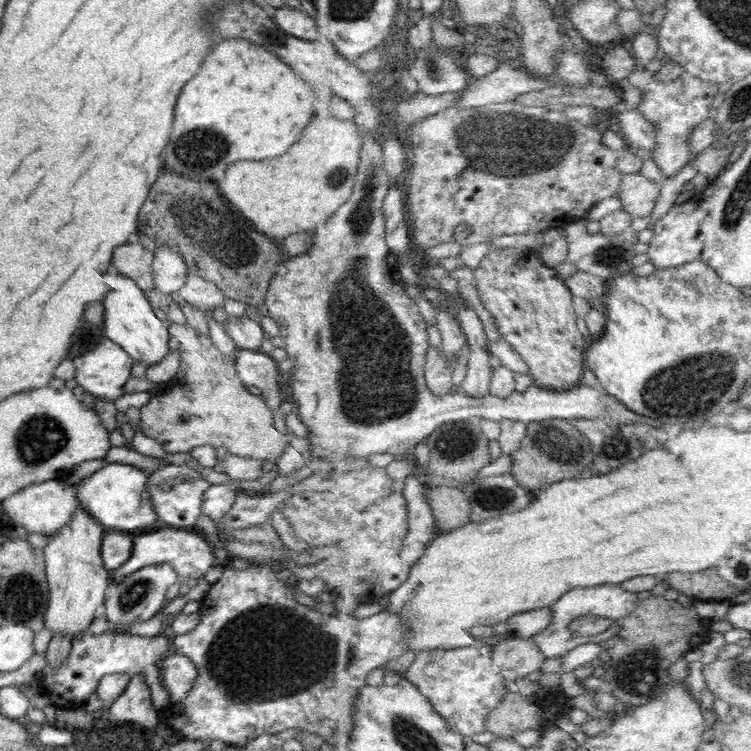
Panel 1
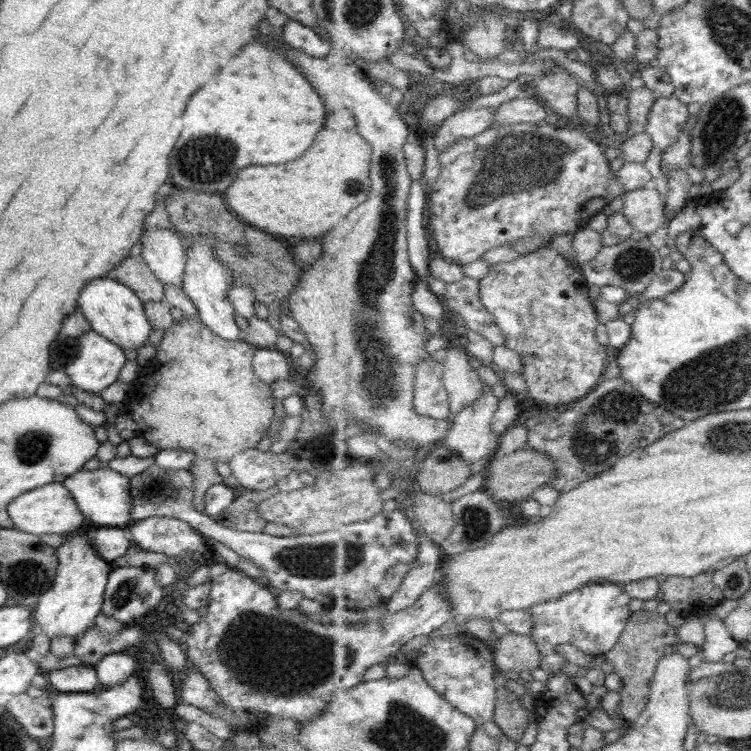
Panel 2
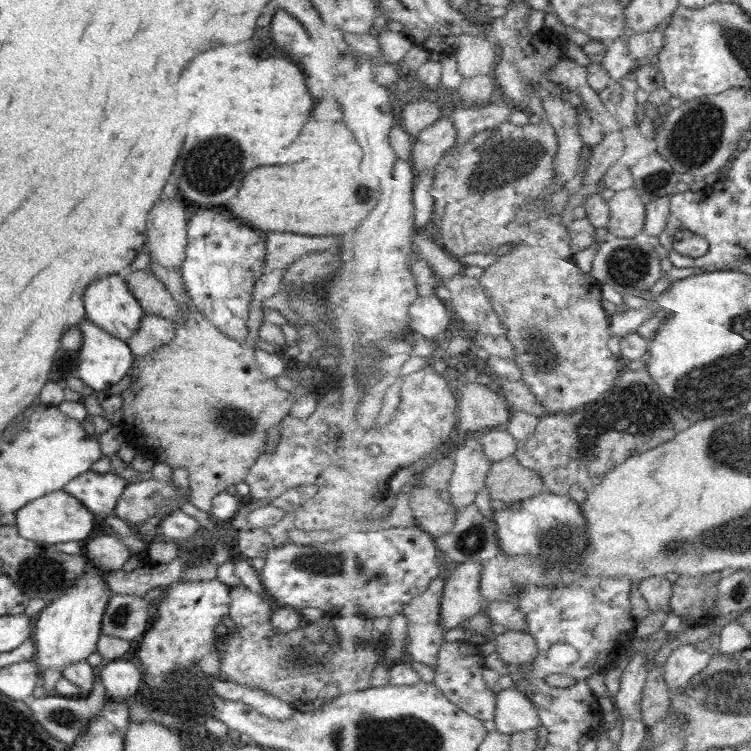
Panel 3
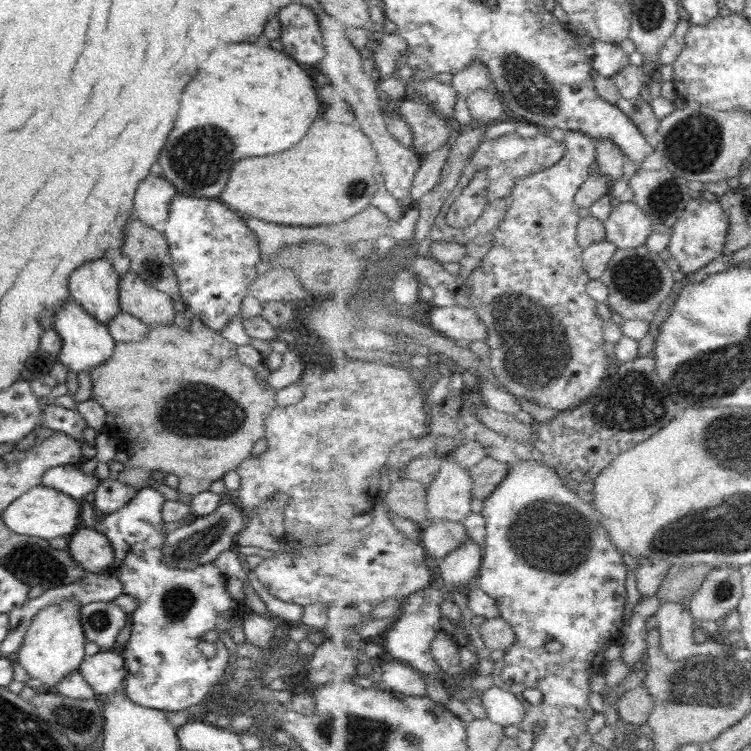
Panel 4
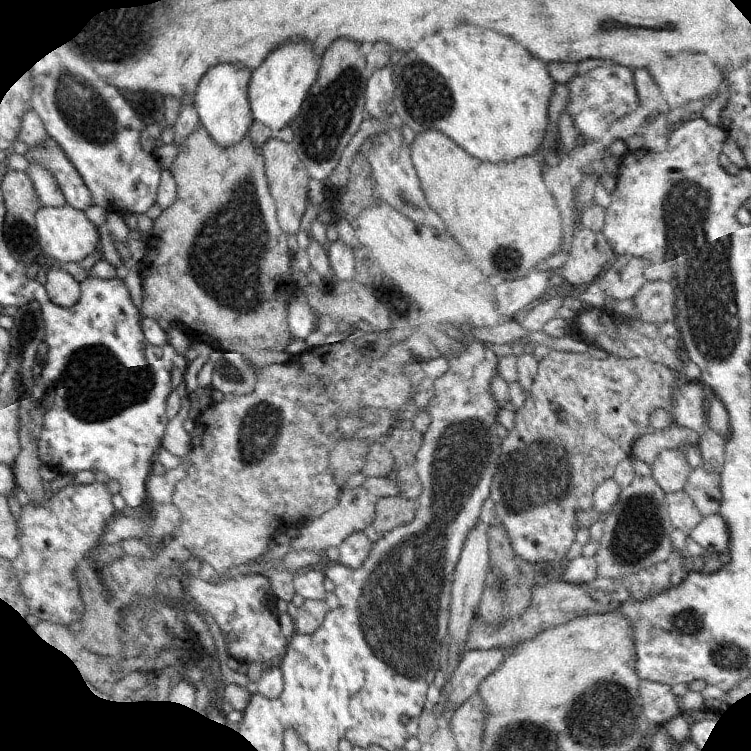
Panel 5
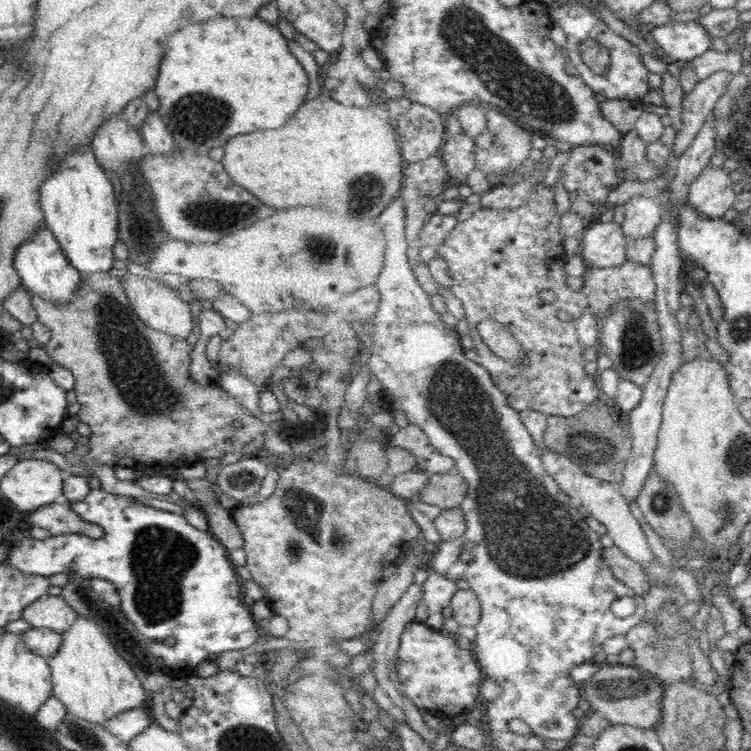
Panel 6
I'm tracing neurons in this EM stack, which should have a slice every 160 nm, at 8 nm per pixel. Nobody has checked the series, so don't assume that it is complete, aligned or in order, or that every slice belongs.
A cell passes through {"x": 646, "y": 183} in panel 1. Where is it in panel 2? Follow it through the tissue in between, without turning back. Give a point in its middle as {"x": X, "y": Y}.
{"x": 646, "y": 209}

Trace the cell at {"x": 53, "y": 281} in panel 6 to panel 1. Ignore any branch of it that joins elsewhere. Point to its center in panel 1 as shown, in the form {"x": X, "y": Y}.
{"x": 103, "y": 372}

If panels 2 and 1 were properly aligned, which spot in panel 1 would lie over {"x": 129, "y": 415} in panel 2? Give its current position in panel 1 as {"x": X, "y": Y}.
{"x": 135, "y": 413}

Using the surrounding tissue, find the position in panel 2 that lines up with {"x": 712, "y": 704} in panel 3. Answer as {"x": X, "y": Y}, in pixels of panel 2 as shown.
{"x": 702, "y": 699}

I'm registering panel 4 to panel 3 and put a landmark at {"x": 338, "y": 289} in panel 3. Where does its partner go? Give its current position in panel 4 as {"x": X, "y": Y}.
{"x": 328, "y": 284}

